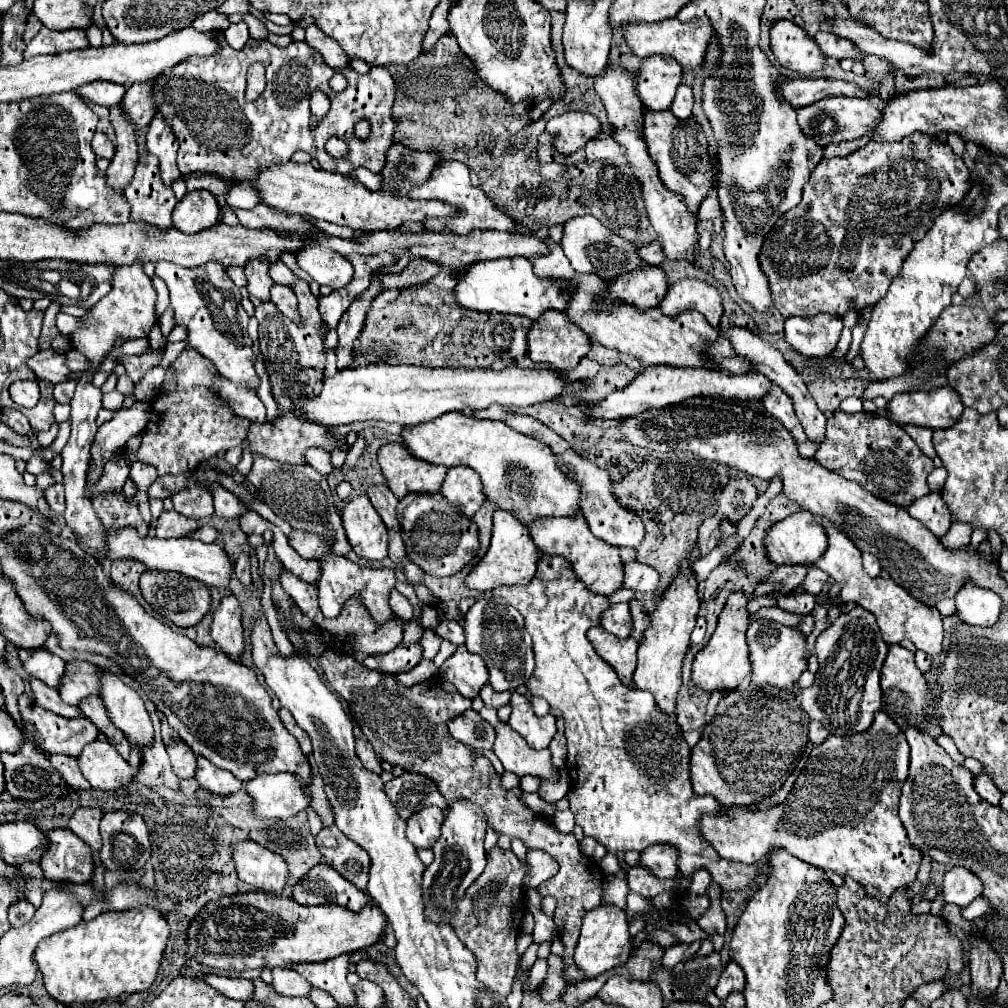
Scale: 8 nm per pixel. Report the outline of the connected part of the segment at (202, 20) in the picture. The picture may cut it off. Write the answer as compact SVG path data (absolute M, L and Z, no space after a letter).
M216 9L212 13L204 13L194 20L192 27L202 33L208 33L208 29L220 29L226 31L230 27L230 19L224 17L222 13L218 13Z

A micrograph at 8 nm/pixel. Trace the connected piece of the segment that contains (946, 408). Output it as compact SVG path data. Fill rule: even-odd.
M936 387L930 391L898 393L888 403L890 419L898 425L920 425L930 429L952 427L964 405L952 387Z

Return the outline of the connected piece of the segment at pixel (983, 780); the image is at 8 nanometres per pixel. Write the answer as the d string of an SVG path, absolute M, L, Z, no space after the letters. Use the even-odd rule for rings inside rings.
M980 775L974 779L974 787L978 791L978 795L988 801L990 805L998 805L1000 803L1000 797L1002 797L1002 791L994 785L994 781L988 777L988 775Z

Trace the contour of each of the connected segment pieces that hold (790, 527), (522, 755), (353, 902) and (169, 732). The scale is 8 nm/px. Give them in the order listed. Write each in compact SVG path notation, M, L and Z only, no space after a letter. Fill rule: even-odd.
M808 511L794 513L778 521L766 537L766 551L776 565L810 565L824 555L826 533Z
M484 707L480 715L496 729L494 753L498 755L506 771L516 773L518 777L524 775L538 775L548 779L560 777L560 769L552 765L550 749L542 751L528 749L526 741L520 735L516 735L506 723L498 721L498 711L494 707Z
M316 865L302 881L294 885L294 897L300 905L340 905L354 913L370 903L370 897L336 873L330 865Z
M162 721L162 739L166 745L166 751L172 761L172 769L180 779L192 779L196 773L196 755L188 745L184 745L182 737L168 725L168 721Z

